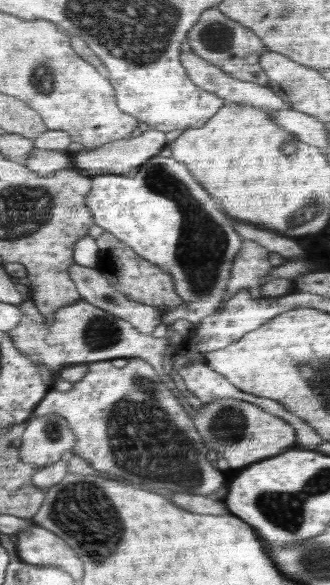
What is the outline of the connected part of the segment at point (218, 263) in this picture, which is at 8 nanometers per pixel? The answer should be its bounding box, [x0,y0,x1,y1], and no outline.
[86,155,242,325]

